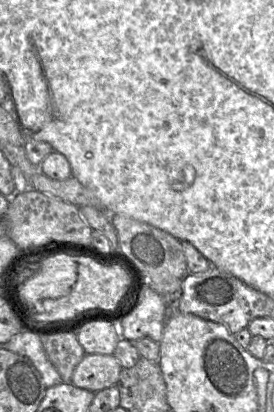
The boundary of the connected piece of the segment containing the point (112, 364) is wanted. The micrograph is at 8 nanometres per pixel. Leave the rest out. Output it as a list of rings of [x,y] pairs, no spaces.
[[[85,354],[74,369],[71,384],[96,393],[116,386],[121,369],[113,355]]]

